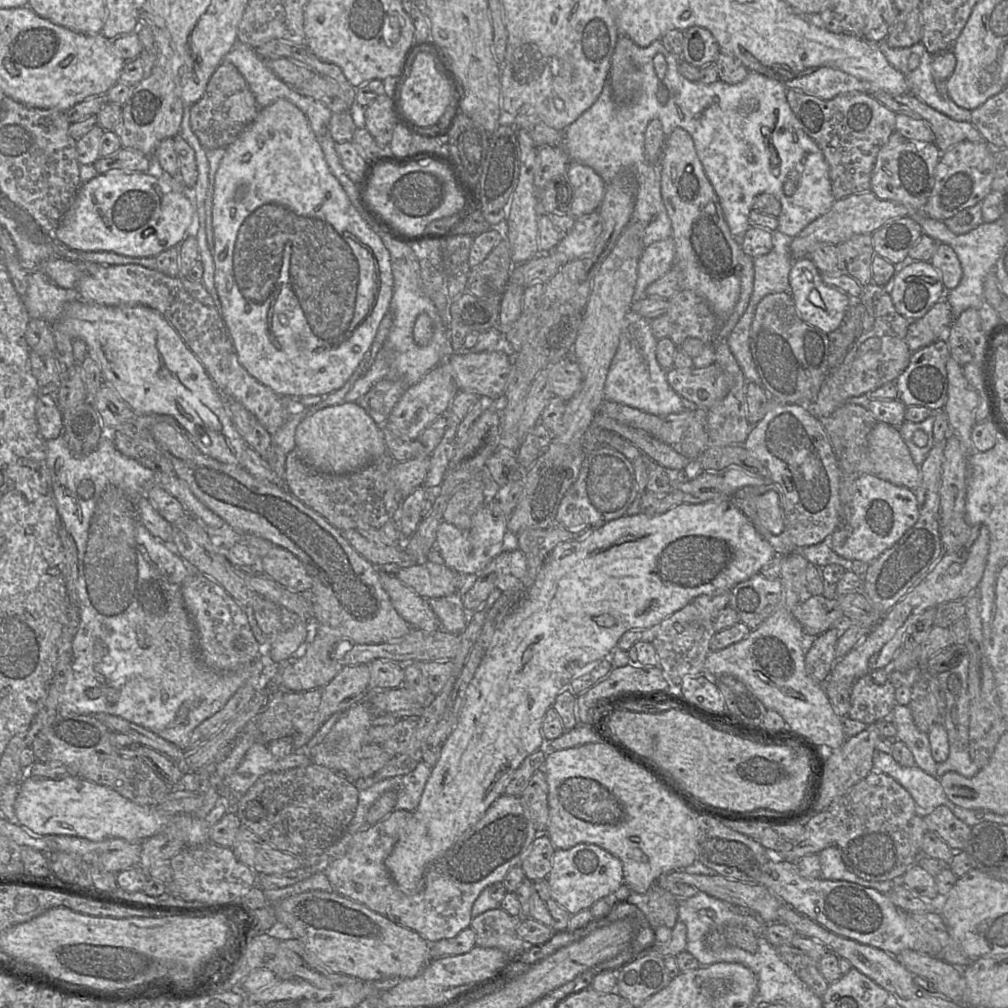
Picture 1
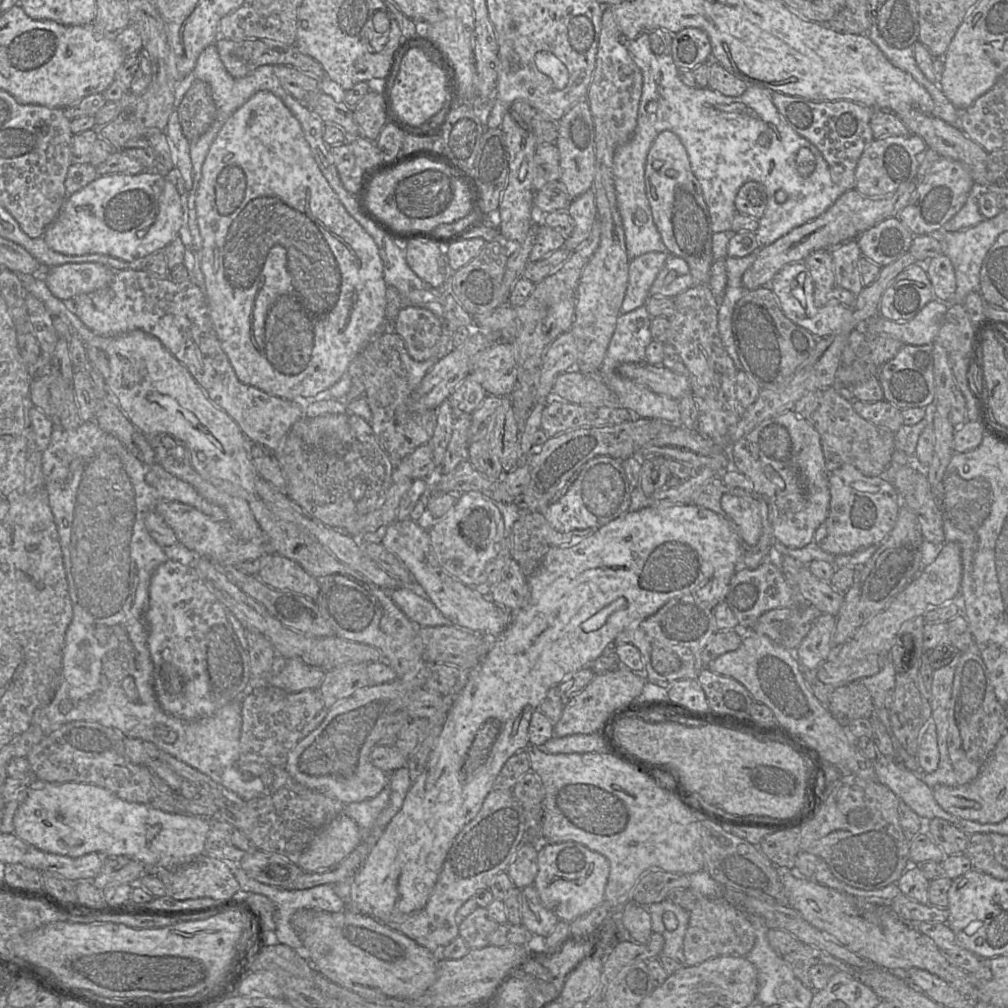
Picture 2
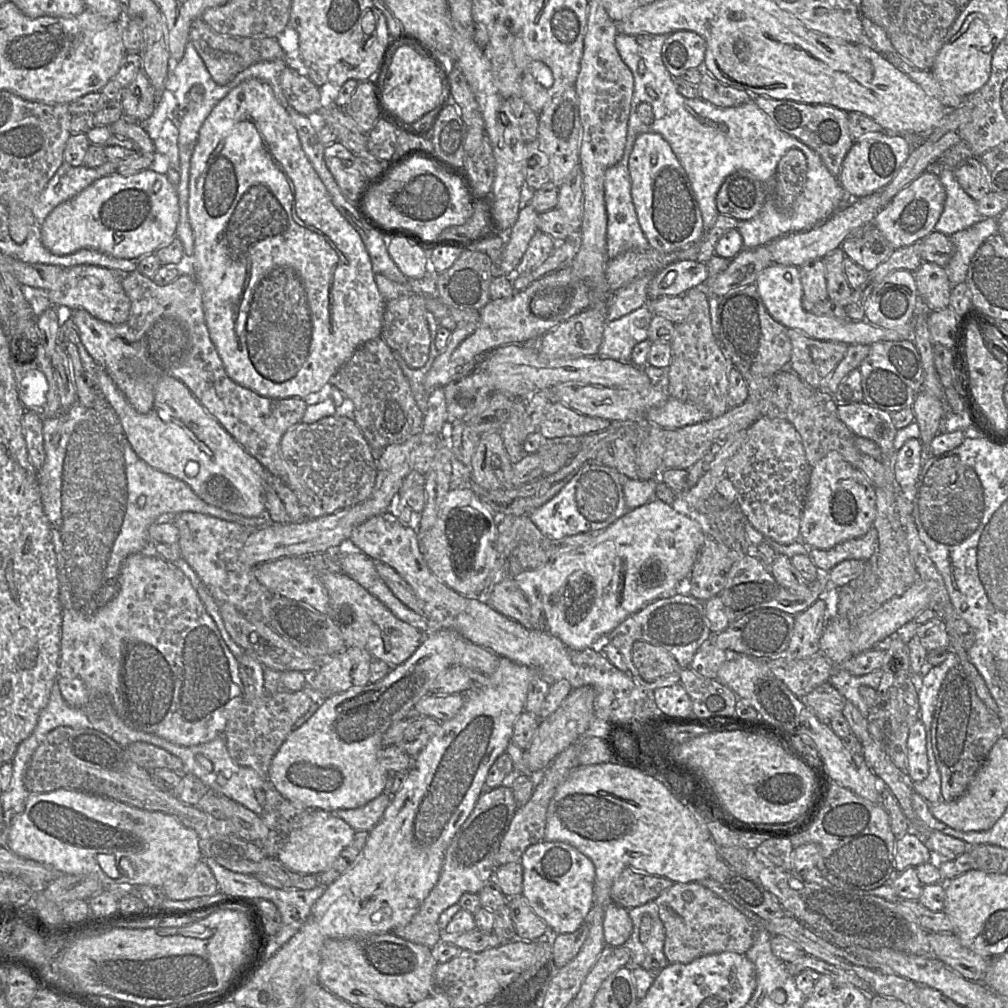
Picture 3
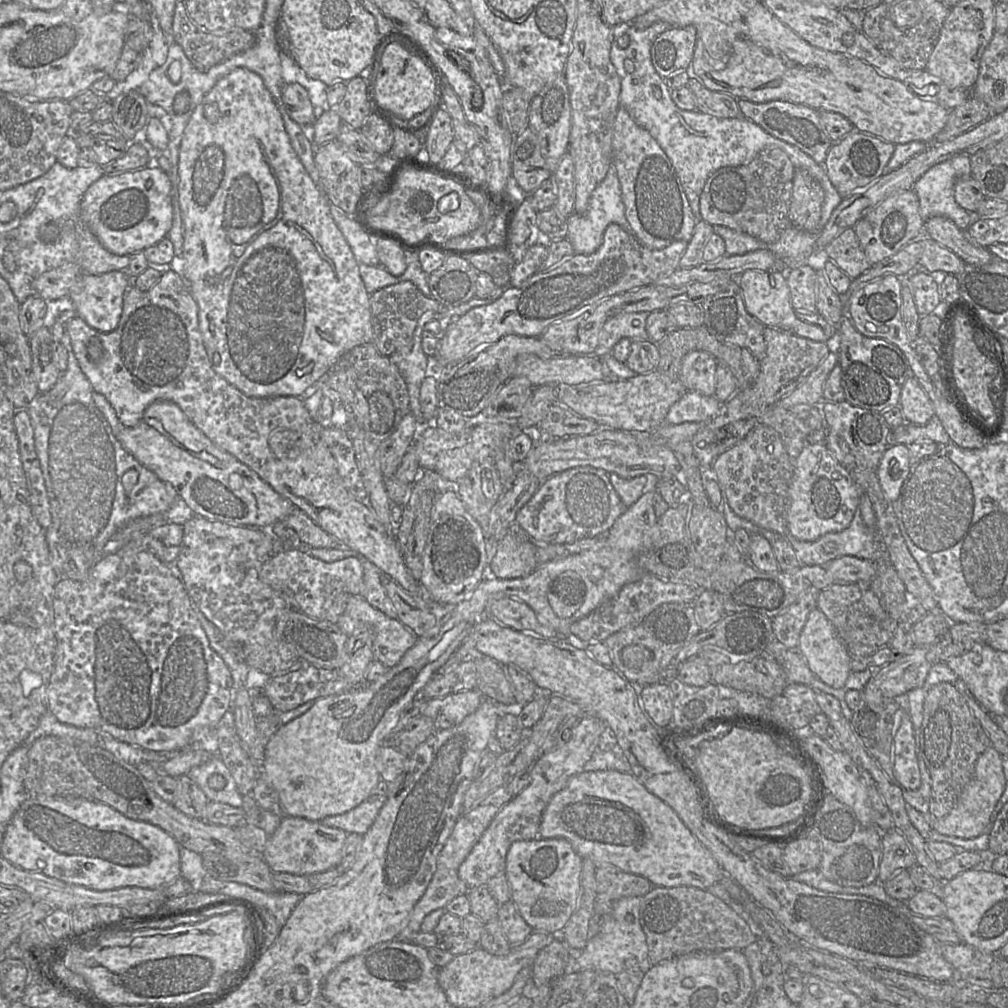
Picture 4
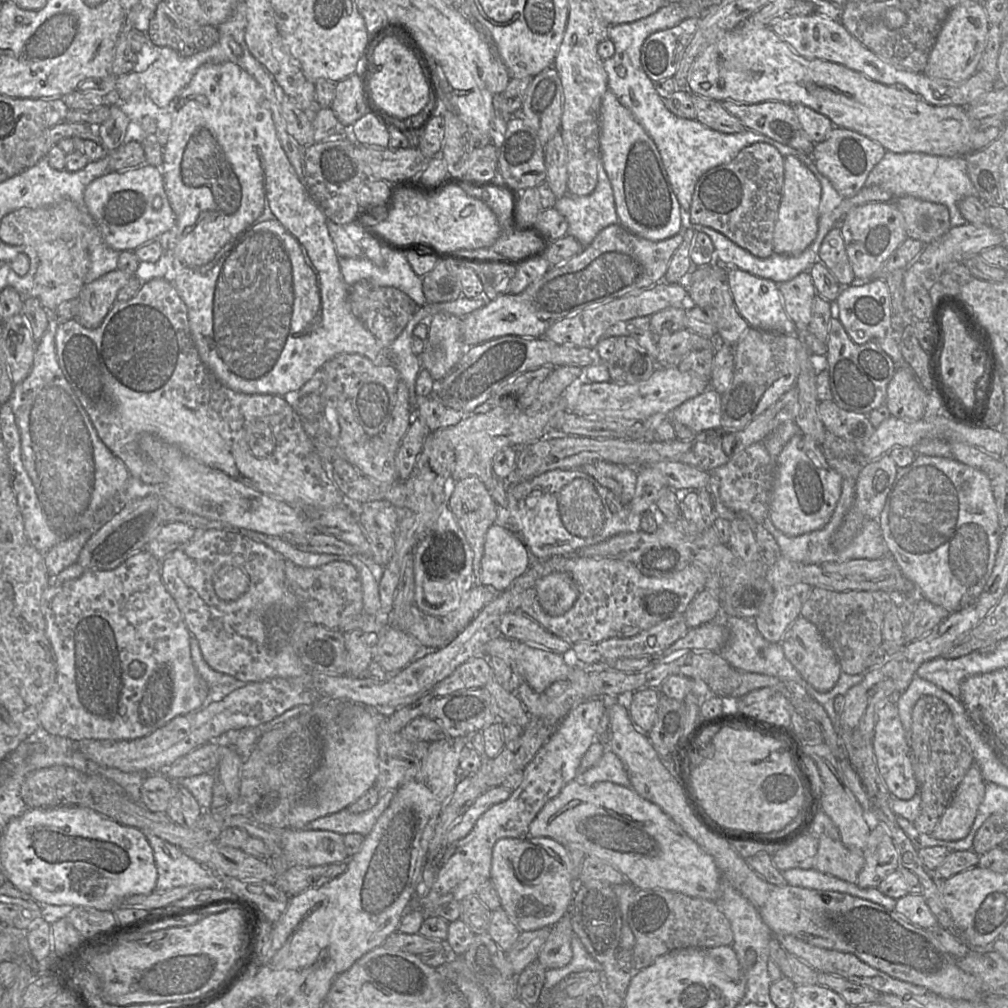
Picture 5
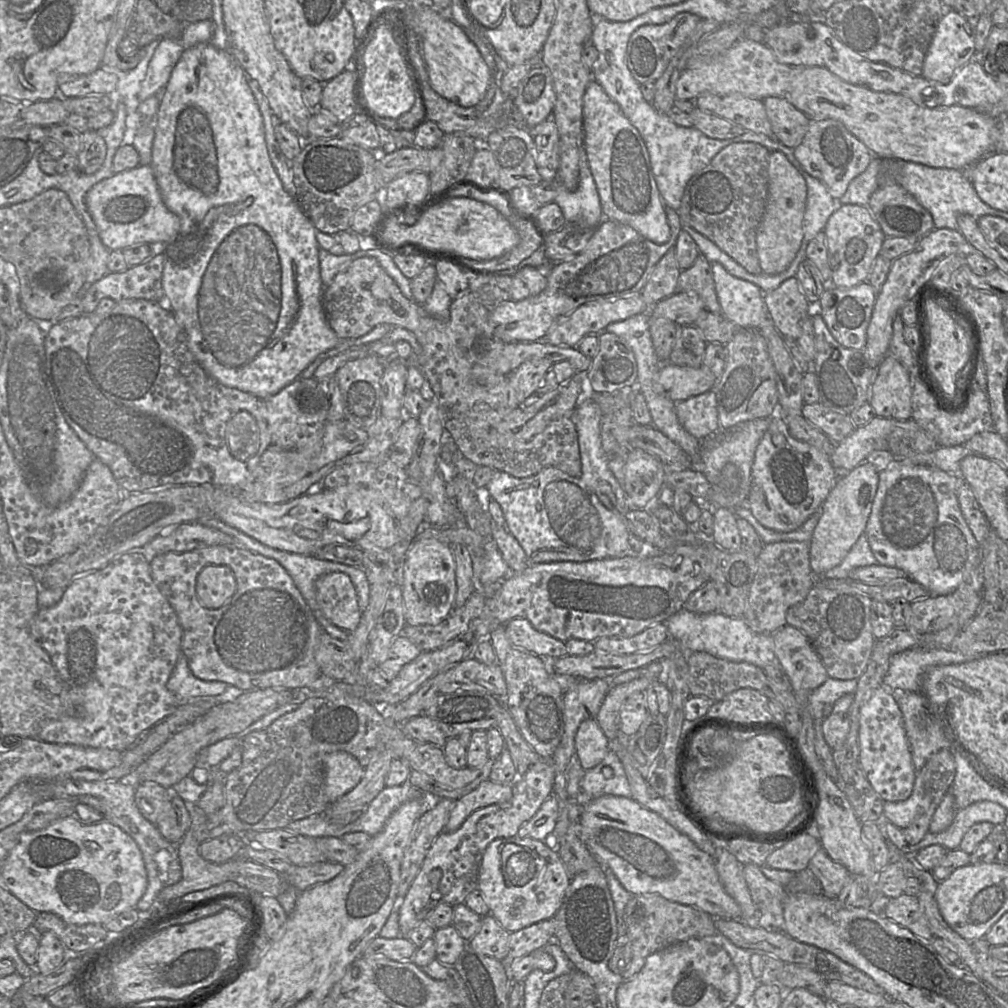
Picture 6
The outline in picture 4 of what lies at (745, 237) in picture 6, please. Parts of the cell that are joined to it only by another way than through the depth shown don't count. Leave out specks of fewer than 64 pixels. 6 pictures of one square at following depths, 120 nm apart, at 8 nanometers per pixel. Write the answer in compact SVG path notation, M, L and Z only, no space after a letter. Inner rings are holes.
M766 148L748 164L723 167L706 180L700 195L701 219L746 233L766 244L776 242L789 226L789 205L795 167L780 148Z

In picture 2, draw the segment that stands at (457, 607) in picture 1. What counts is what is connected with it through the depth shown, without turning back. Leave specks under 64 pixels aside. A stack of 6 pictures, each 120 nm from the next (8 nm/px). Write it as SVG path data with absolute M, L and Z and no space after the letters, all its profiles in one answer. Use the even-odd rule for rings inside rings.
M404 588L385 589L392 601L417 627L434 627L450 624L449 620L424 595Z

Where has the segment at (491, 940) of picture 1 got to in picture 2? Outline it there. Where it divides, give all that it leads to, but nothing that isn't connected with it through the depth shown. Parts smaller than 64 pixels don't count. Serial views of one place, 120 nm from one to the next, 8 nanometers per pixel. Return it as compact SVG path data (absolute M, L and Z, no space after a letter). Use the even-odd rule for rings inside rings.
M478 907L459 924L459 937L470 949L489 946L489 937L499 926L488 914L487 908Z

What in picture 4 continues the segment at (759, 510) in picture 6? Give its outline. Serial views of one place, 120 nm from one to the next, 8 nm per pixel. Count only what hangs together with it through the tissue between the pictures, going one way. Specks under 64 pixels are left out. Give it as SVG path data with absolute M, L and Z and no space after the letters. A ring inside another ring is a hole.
M819 443L807 444L794 462L794 474L789 489L787 532L798 540L813 542L827 533L846 529L854 517L861 497L847 468L832 456L824 444Z

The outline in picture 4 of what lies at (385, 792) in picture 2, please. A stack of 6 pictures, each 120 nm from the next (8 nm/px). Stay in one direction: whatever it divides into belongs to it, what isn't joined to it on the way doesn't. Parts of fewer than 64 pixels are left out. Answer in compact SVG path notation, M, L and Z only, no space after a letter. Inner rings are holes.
M385 795L377 800L365 800L346 813L328 816L320 822L325 826L342 829L348 834L364 835L374 823L387 798Z

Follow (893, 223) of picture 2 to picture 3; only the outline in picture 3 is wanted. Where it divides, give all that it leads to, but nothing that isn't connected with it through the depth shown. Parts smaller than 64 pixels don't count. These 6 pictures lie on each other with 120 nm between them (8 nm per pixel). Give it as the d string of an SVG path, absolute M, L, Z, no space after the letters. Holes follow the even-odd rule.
M873 222L851 232L842 242L840 249L844 252L845 257L867 272L875 270L895 251L895 248Z

